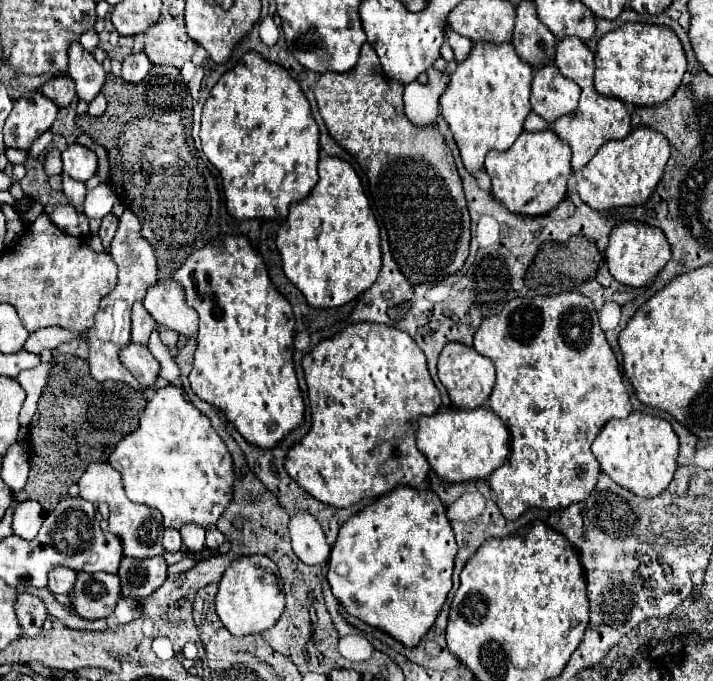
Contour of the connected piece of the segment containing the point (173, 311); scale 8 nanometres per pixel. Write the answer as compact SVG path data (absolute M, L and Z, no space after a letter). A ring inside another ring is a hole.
M159 279L159 283L149 289L143 305L151 317L167 329L187 339L197 335L197 313L185 305L181 285L173 283L173 279Z

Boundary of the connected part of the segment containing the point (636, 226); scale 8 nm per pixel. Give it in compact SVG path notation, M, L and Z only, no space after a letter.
M623 221L615 225L609 235L609 245L605 249L605 261L611 275L629 287L649 285L669 259L671 259L671 247L663 231L641 221Z

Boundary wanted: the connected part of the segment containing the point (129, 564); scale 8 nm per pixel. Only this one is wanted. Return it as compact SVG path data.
M163 555L149 559L123 557L119 579L121 579L121 593L125 597L145 599L155 589L159 589L161 583L167 579L167 563Z

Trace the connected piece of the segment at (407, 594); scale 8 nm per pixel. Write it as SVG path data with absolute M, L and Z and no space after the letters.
M397 485L393 491L353 515L353 519L341 527L337 543L331 549L327 579L333 595L347 609L347 613L359 617L371 627L389 633L405 647L415 647L435 623L447 593L451 591L455 555L455 533L447 519L447 509L443 507L437 493L429 489L419 491L413 487Z

